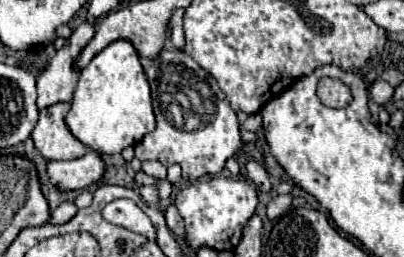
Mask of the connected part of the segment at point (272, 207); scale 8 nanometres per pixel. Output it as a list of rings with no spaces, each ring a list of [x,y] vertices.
[[[276,195],[266,207],[268,219],[278,219],[282,213],[286,213],[290,207],[290,201],[292,201],[292,195]]]

